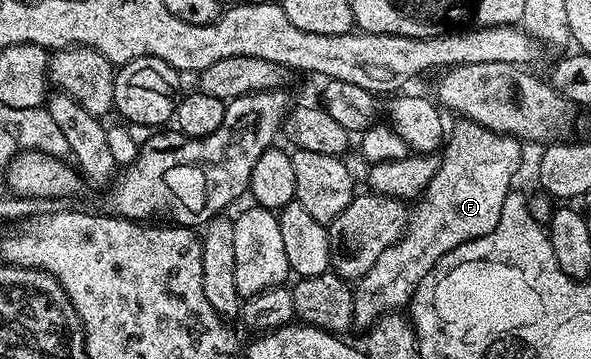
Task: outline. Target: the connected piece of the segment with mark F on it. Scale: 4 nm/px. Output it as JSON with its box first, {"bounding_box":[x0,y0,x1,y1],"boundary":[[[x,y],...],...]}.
{"bounding_box":[353,118,522,330],"boundary":[[[461,118],[456,122],[458,124],[454,128],[452,125],[448,129],[447,139],[443,144],[445,156],[442,155],[439,159],[439,170],[435,170],[435,176],[416,201],[417,209],[412,209],[409,227],[396,244],[387,246],[387,250],[383,250],[383,254],[375,258],[375,266],[371,266],[369,273],[356,281],[353,288],[353,324],[361,327],[361,330],[368,330],[378,316],[383,316],[390,310],[404,309],[412,301],[417,283],[436,266],[439,258],[468,240],[478,240],[481,235],[489,234],[499,222],[504,200],[514,187],[513,179],[521,168],[522,141],[515,136],[493,132],[473,120]]]}

